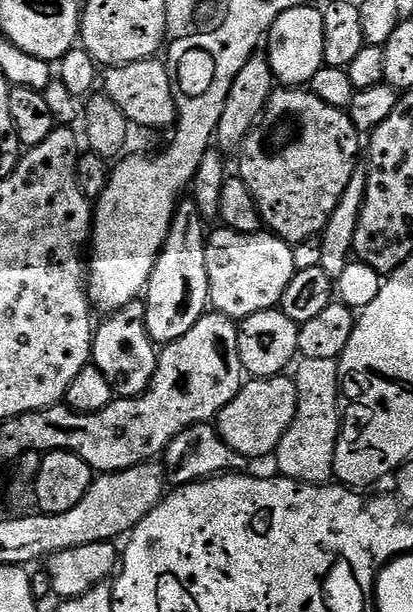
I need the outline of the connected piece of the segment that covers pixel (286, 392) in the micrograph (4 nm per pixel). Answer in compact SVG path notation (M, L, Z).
M292 377L253 378L242 385L241 390L227 404L215 419L215 428L221 438L235 452L245 458L256 460L276 455L277 446L283 440L287 428L291 428L291 420L295 420L297 411L297 384Z

